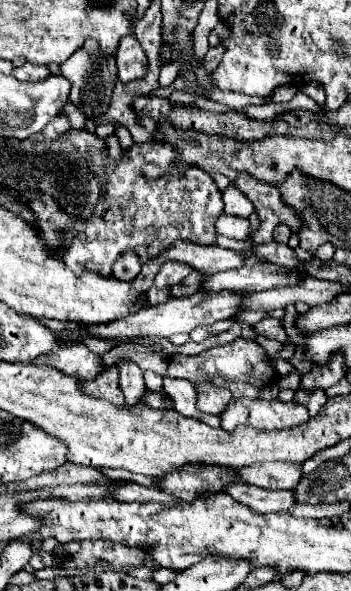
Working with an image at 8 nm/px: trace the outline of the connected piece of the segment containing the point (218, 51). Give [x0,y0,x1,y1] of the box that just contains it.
[204,44,224,70]

